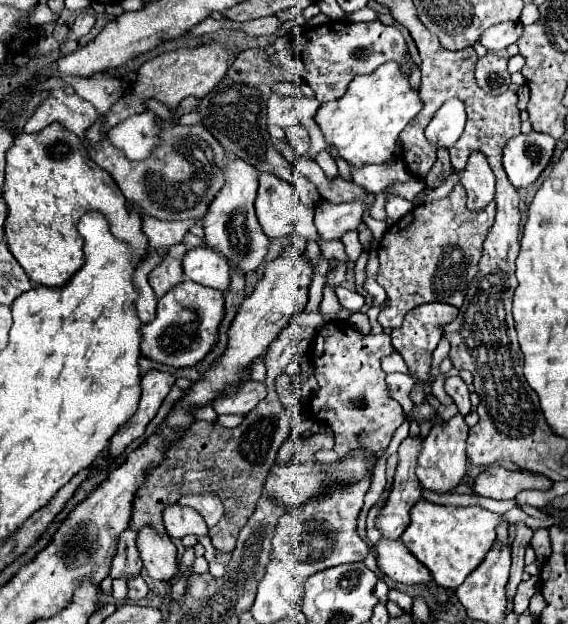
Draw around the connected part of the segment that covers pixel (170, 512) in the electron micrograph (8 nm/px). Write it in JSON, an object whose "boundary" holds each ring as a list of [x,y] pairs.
{"boundary":[[[171,503],[163,509],[163,523],[171,539],[183,539],[189,533],[209,535],[203,517],[193,509],[179,503]]]}

